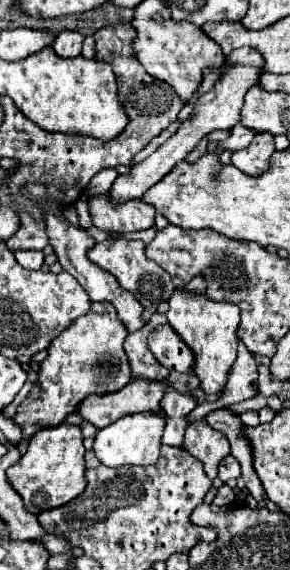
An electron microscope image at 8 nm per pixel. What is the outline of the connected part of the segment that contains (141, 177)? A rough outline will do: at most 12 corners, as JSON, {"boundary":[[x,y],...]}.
{"boundary":[[236,49],[232,67],[148,159],[106,193],[120,205],[142,197],[204,135],[232,129],[262,55]]}

